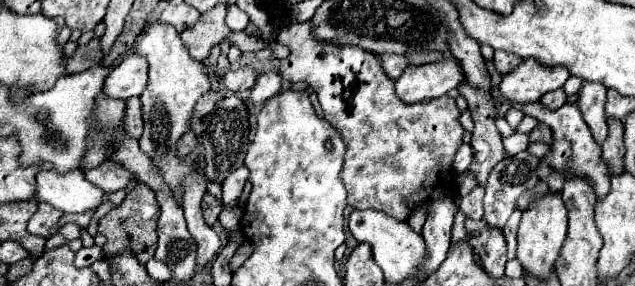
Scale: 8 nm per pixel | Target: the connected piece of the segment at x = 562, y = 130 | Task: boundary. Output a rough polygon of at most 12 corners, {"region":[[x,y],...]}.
{"region":[[540,102],[522,112],[552,128],[546,164],[576,174],[598,198],[610,170],[576,104],[548,110]]}

